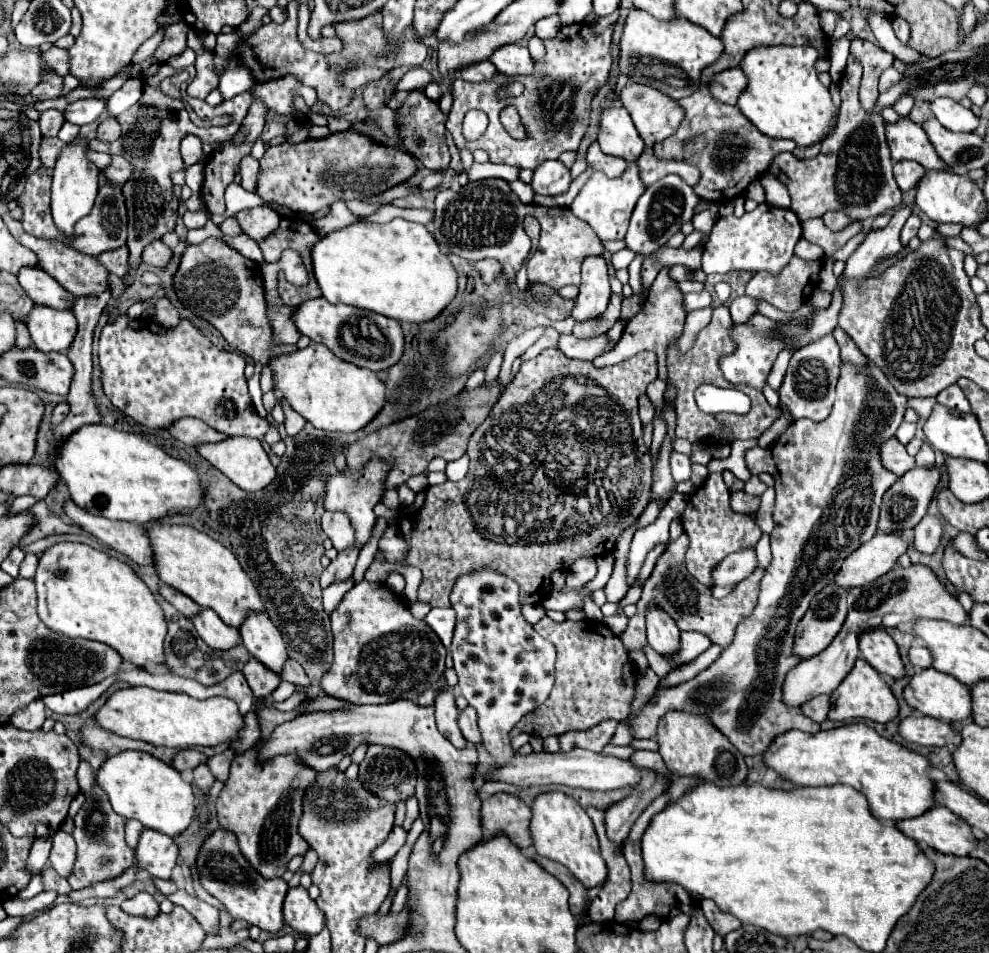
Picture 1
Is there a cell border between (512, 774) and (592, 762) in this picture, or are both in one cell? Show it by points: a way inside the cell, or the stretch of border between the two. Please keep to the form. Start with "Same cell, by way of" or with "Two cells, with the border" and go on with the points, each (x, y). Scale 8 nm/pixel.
Same cell, by way of (552, 768)

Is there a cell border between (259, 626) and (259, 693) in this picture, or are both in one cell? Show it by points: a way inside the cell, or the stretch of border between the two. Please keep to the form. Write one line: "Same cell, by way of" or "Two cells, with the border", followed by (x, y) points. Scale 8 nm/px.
Two cells, with the border (251, 658), (257, 659), (258, 661), (260, 661), (261, 664), (264, 664), (268, 669), (270, 669), (272, 673), (277, 673), (278, 677), (282, 677)

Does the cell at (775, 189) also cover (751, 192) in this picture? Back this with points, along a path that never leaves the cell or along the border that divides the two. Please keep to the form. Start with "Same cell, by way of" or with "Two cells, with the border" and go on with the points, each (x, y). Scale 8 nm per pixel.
Two cells, with the border (759, 179), (760, 185), (762, 185), (764, 191), (766, 192), (766, 204)

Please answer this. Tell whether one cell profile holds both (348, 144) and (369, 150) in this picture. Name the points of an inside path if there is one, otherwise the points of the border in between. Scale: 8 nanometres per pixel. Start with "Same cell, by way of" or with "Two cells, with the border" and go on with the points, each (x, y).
Same cell, by way of (359, 147)

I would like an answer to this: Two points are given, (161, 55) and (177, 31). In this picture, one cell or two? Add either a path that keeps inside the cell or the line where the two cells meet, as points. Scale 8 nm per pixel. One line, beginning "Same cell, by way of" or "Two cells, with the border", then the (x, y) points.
Same cell, by way of (171, 46)

